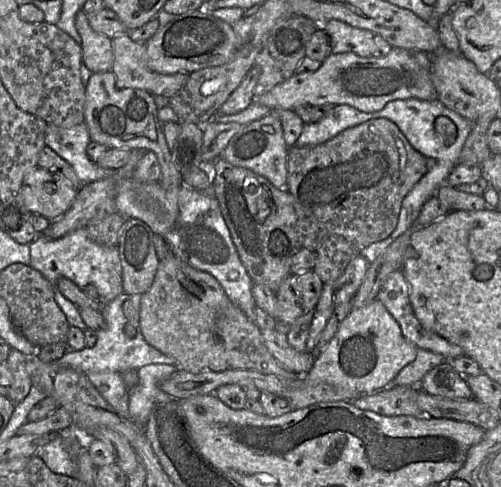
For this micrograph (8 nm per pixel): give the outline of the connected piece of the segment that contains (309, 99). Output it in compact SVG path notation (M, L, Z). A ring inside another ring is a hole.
M392 48L389 54L382 57L361 57L353 52L331 53L317 71L294 74L253 102L272 111L293 110L300 105L346 104L369 113L381 110L390 101L409 98L424 101L438 99L431 72L417 63L410 50Z

